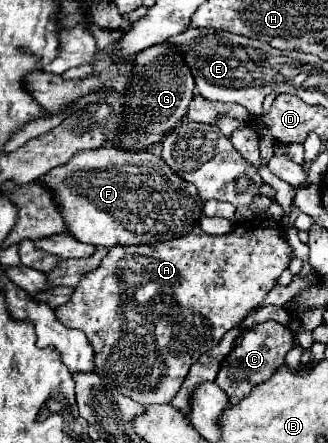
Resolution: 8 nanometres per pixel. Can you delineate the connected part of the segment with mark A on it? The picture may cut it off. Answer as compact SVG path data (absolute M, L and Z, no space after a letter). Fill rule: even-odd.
M255 216L251 220L235 224L235 228L229 234L223 234L223 236L209 236L203 230L199 230L199 226L197 226L193 232L189 232L189 234L185 234L181 238L169 240L169 242L151 242L151 244L143 244L143 246L113 246L109 250L109 254L103 258L101 266L91 270L91 272L87 272L81 278L81 282L75 288L71 300L55 310L55 318L61 324L65 324L67 328L81 328L85 332L87 340L91 342L91 346L95 350L95 374L99 374L103 378L103 382L107 382L107 386L115 386L115 390L119 390L121 394L133 398L141 406L169 404L175 398L175 394L179 392L179 388L181 388L191 364L201 354L205 354L207 350L217 346L227 330L231 330L235 324L239 324L255 306L259 306L263 302L267 292L273 288L275 280L281 276L283 270L287 270L289 254L291 254L291 246L283 238L283 230L281 230L279 222L273 222L273 220L261 218L261 216Z

